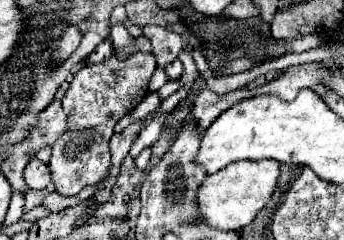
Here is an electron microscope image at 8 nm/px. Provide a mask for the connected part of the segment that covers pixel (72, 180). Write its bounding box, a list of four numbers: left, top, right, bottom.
[48,52,154,196]

